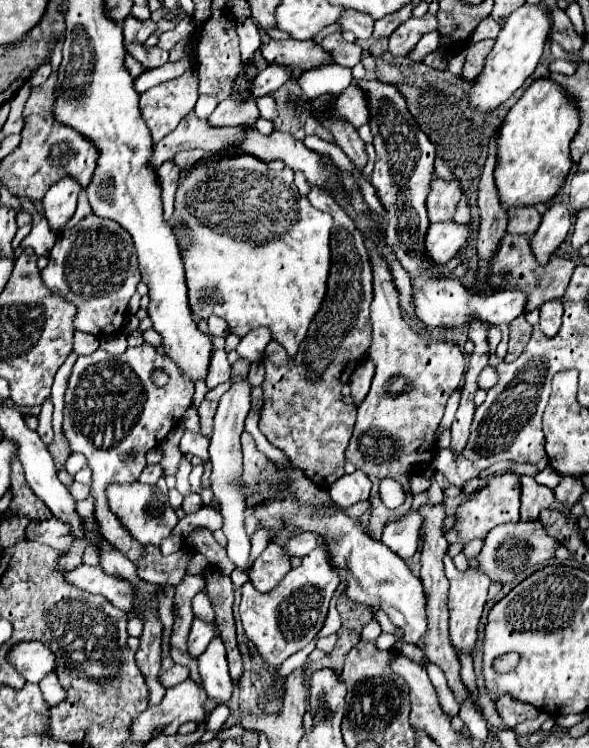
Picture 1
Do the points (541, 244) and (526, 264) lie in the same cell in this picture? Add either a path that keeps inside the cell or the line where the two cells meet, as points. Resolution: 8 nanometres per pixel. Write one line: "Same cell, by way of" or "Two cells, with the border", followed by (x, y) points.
Two cells, with the border (529, 238), (532, 253), (534, 254), (534, 257), (536, 258), (538, 265), (546, 266), (550, 262), (550, 259), (555, 255)

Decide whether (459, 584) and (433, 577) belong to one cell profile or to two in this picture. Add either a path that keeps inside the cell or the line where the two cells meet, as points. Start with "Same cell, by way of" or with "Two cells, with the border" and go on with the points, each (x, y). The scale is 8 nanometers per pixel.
Two cells, with the border (447, 554), (444, 555), (443, 564), (445, 567), (446, 577), (449, 581), (449, 638), (450, 643), (452, 644), (452, 647), (456, 650), (458, 656)

